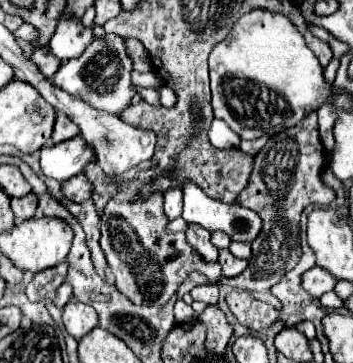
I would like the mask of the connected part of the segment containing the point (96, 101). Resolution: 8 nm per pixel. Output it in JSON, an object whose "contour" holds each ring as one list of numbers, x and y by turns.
{"contour":[[106,33,104,37,96,37,78,59,70,59,62,63,62,67,54,75,54,83,60,89,68,91,70,95,90,103,98,111,106,111,110,115,120,117,122,111,130,107,132,97,136,95,136,87,130,79,132,69,134,69,134,63,126,51,124,39,120,35]]}

